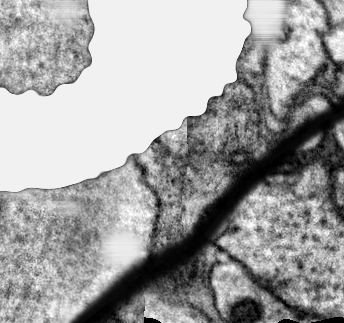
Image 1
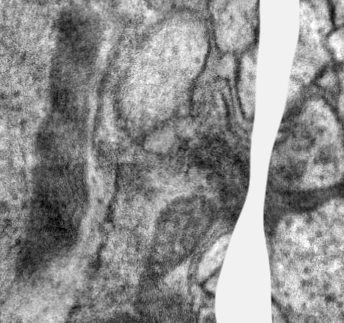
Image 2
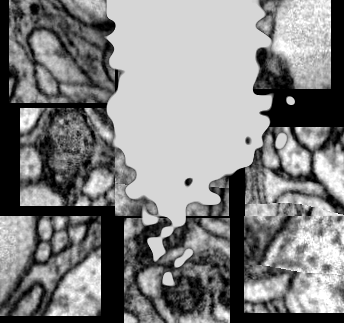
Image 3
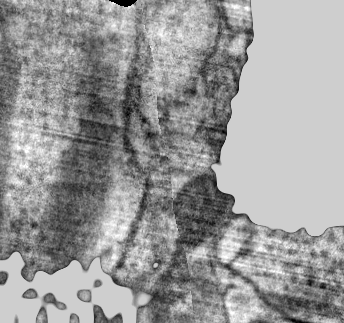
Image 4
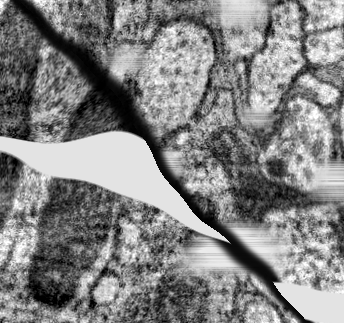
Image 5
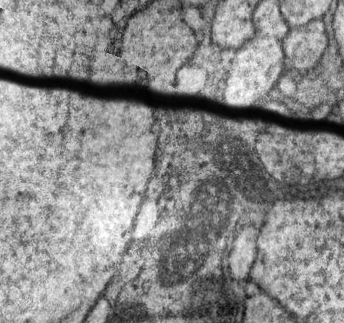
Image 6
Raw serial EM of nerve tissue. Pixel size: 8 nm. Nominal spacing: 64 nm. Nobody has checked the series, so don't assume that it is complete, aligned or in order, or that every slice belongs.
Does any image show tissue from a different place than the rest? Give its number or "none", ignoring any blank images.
3

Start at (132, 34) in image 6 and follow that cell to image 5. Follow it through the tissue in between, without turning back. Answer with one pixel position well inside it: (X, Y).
(175, 75)

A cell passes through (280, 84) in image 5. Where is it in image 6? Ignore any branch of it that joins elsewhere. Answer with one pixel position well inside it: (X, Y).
(255, 72)

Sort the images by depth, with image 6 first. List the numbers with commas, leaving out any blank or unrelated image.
6, 1, 4, 2, 5

